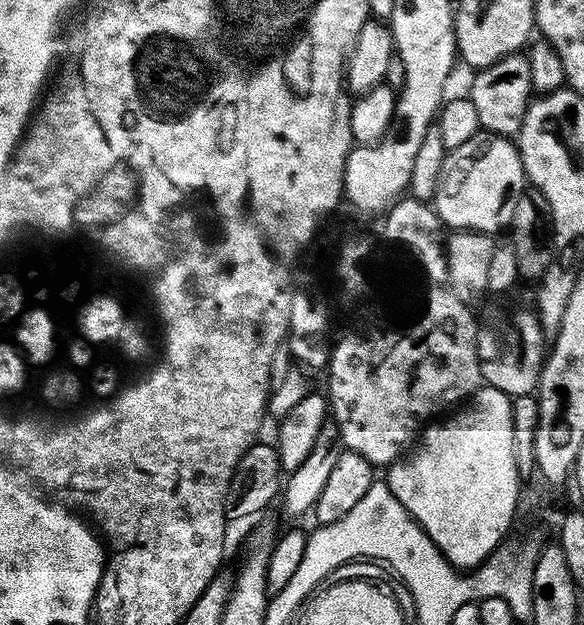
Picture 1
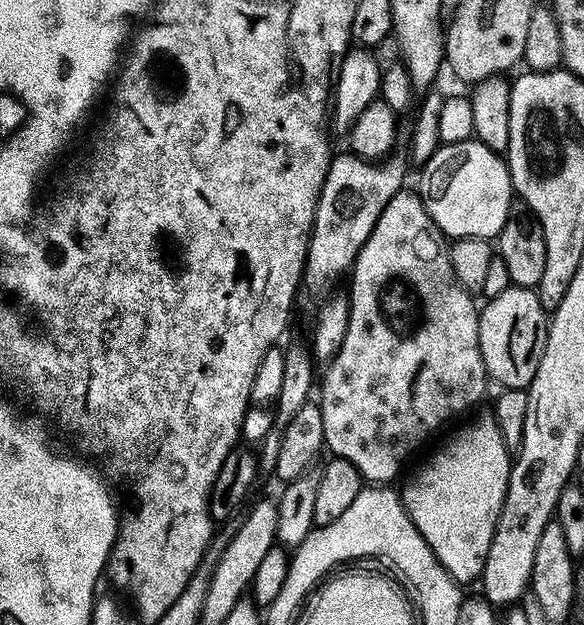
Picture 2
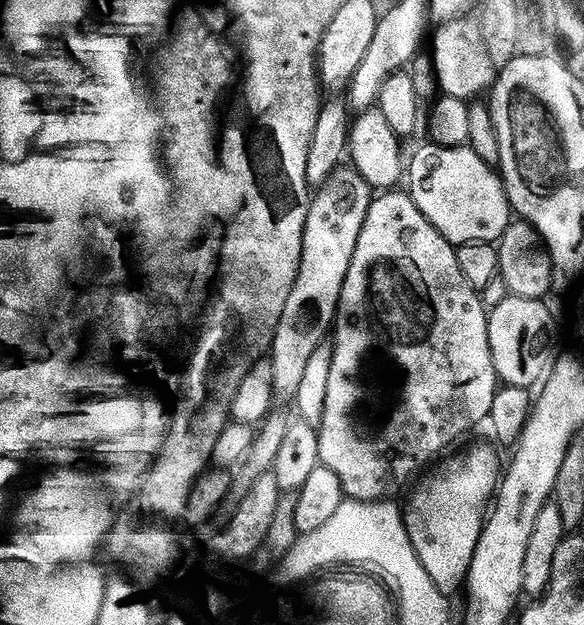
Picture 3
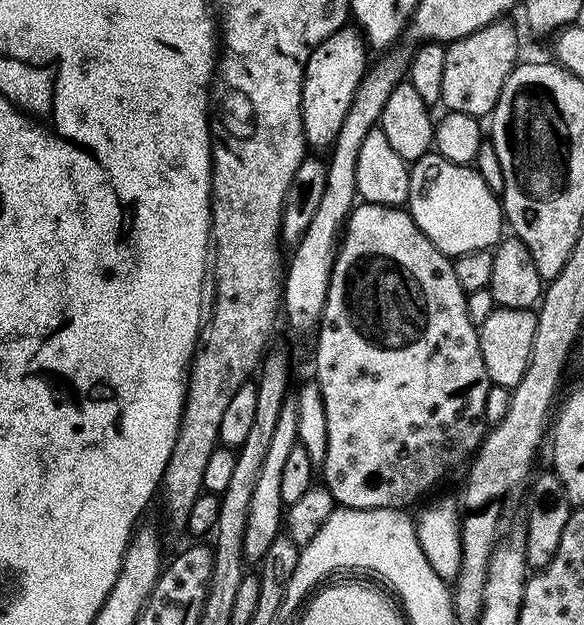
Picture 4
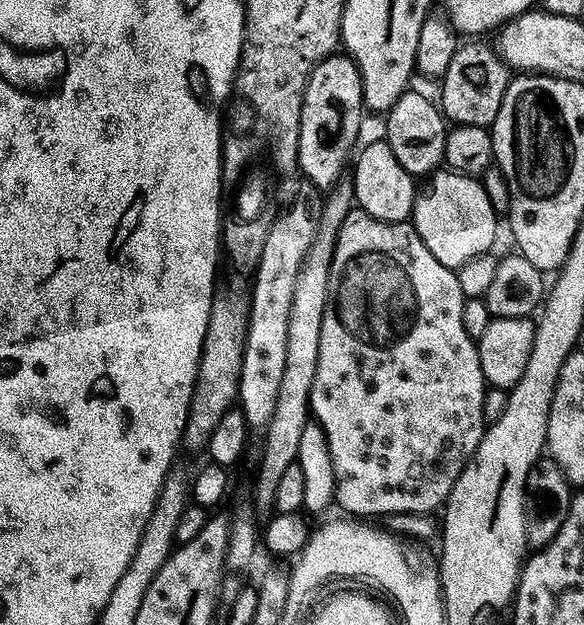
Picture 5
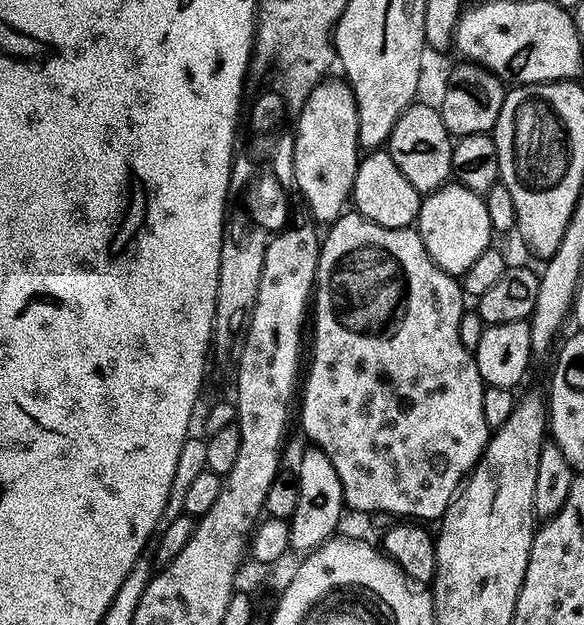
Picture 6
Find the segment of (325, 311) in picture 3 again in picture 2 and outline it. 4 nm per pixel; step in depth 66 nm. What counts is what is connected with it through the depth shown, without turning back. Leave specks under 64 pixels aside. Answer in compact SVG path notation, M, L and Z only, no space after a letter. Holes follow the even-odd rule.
M345 150L341 156L340 153L333 155L320 191L320 198L316 201L316 217L312 223L312 234L308 237L308 251L304 254L304 259L306 259L304 284L310 295L326 295L331 290L332 283L343 272L345 275L351 269L352 265L356 263L356 256L362 250L366 238L370 238L382 210L386 210L390 198L394 198L396 193L405 187L404 160L396 155L389 155L383 162L365 160L351 150Z

